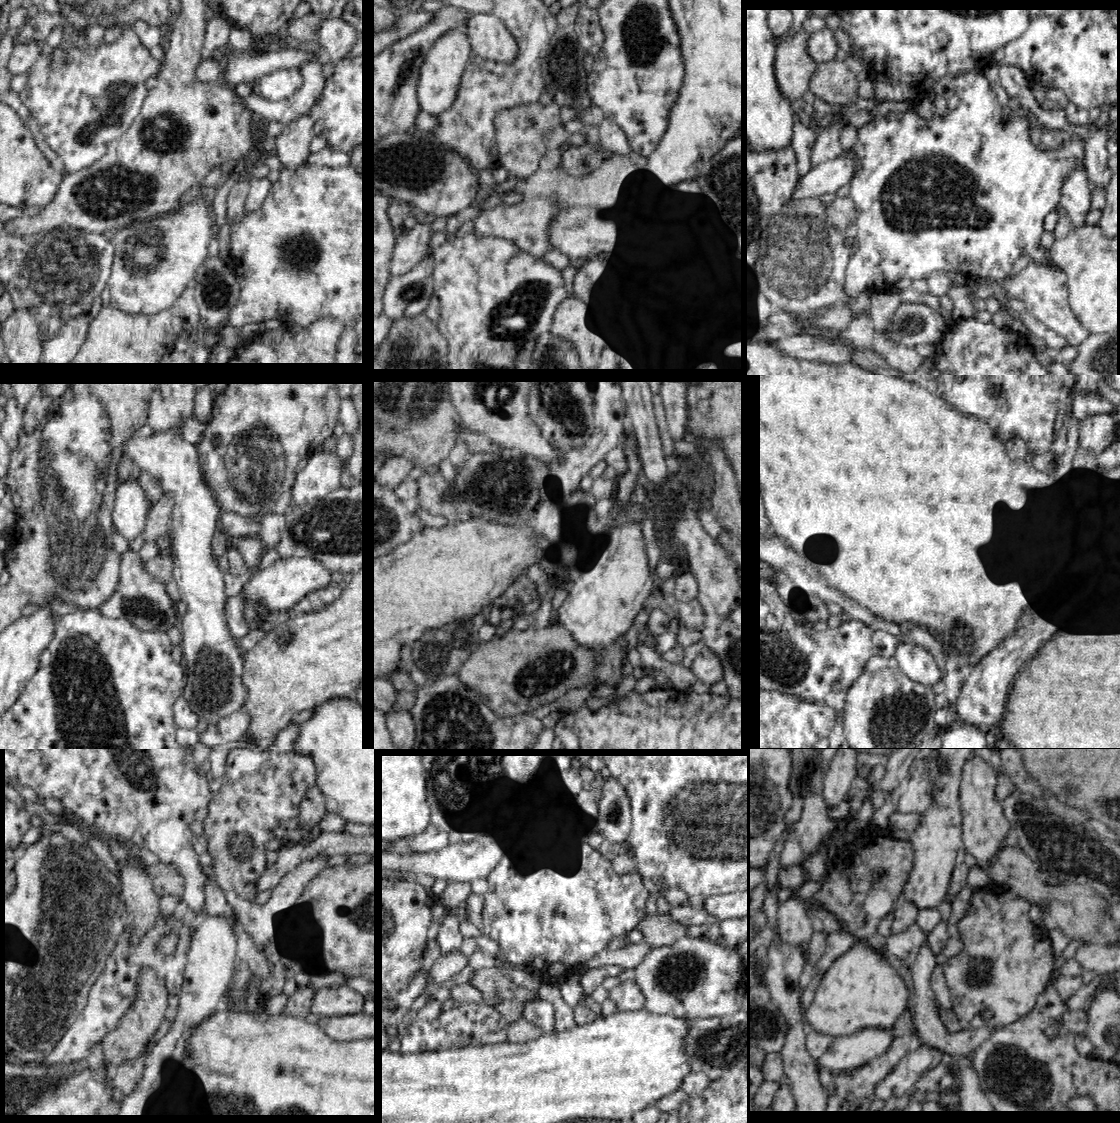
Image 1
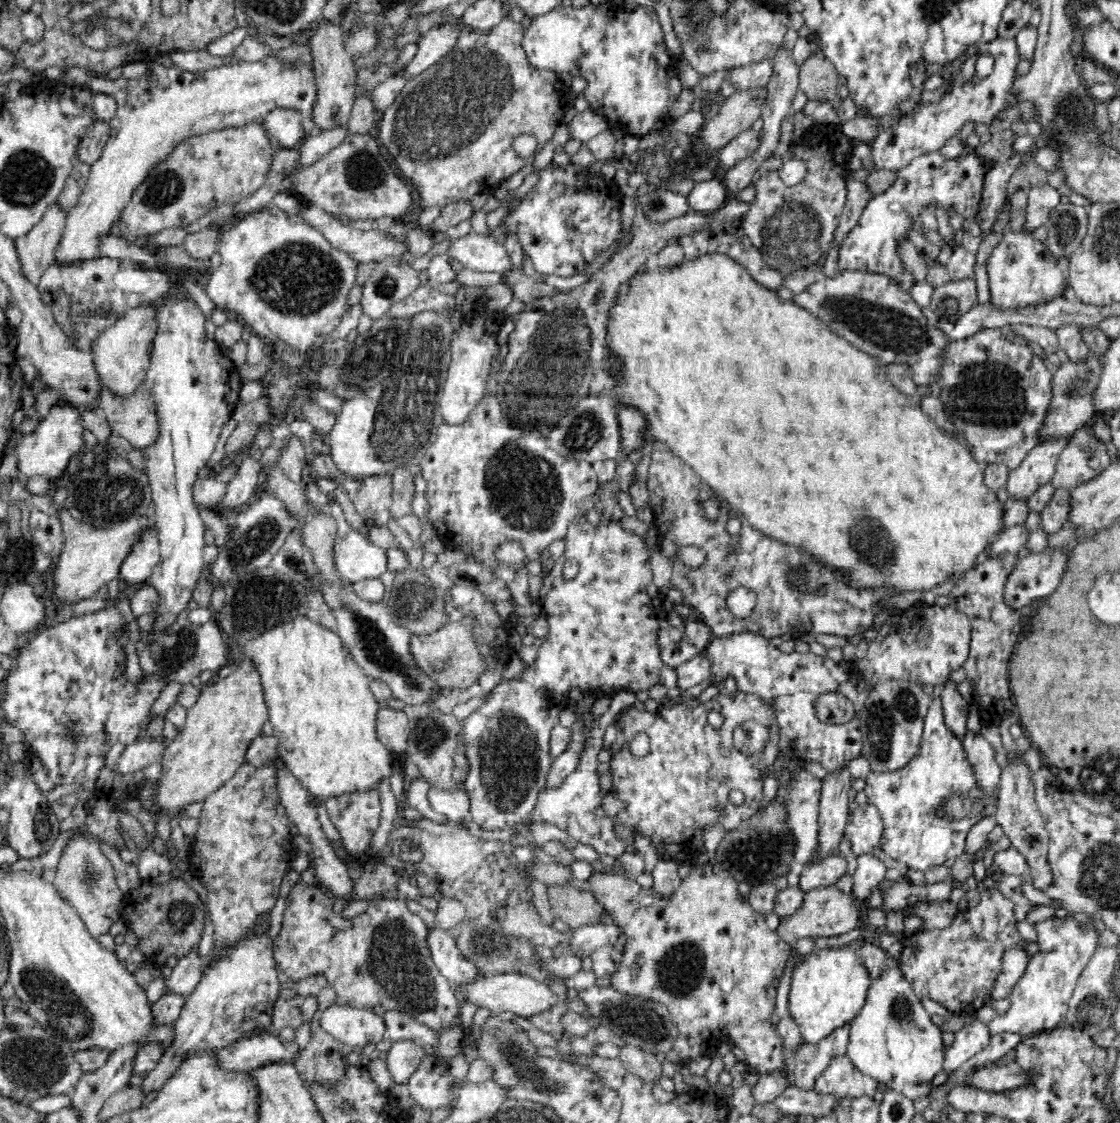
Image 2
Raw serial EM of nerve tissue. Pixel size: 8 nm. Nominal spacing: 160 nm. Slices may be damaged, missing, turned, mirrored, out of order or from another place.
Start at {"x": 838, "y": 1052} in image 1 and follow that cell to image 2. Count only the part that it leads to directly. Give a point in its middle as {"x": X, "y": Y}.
{"x": 892, "y": 1041}

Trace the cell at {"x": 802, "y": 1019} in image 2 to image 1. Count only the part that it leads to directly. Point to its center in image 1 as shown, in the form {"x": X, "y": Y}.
{"x": 861, "y": 991}

